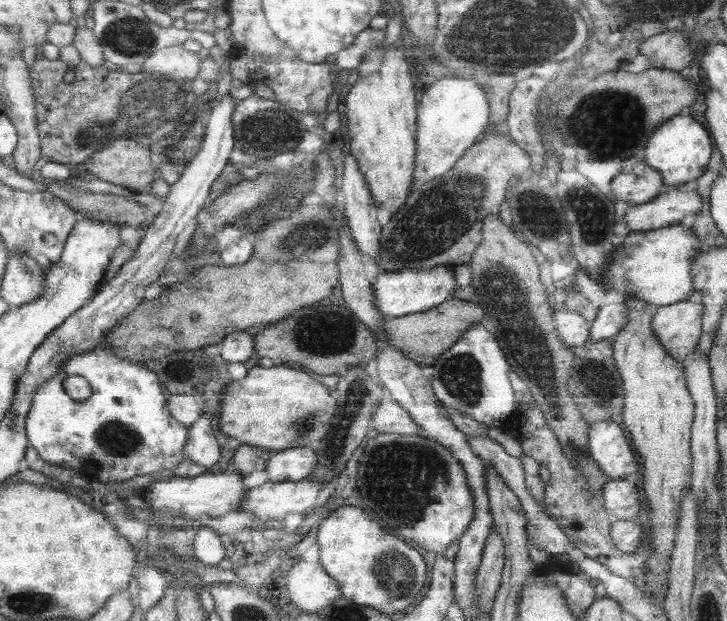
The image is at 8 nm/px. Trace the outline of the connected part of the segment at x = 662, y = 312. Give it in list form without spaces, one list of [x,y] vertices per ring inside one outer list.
[[[688,300],[658,307],[652,317],[652,329],[668,356],[686,364],[691,361],[702,326],[701,304]]]

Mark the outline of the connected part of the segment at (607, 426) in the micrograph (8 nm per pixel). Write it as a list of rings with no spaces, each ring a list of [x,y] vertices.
[[[615,422],[589,424],[587,451],[608,481],[630,479],[638,470],[629,437]]]

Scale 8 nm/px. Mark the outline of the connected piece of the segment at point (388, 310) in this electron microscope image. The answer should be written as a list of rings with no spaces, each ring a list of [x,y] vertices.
[[[435,267],[428,270],[386,271],[376,275],[372,284],[377,309],[386,319],[396,319],[410,314],[418,314],[446,303],[453,298],[457,286],[454,268]]]

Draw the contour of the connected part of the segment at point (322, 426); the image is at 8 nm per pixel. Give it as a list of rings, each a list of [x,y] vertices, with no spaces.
[[[258,364],[248,369],[244,378],[228,383],[222,400],[219,428],[236,445],[247,444],[277,452],[318,442],[329,431],[337,408],[338,404],[332,397],[332,392],[324,384],[316,381],[311,373],[308,374],[293,365],[273,364],[271,367],[261,367]]]

